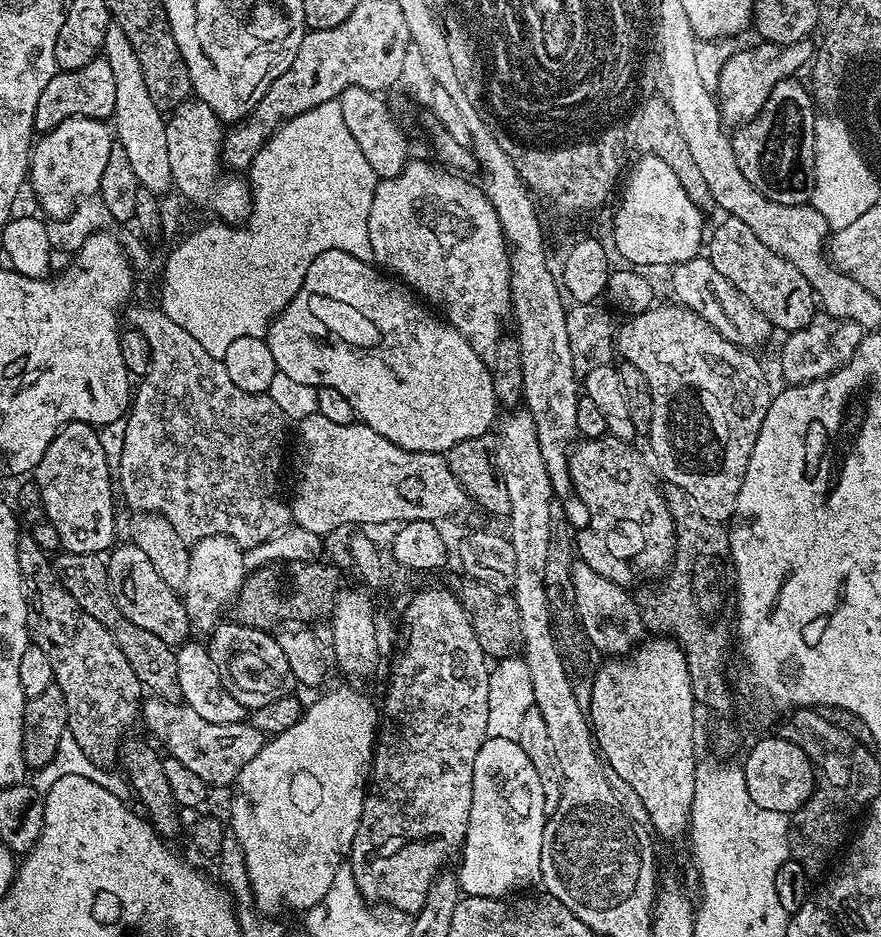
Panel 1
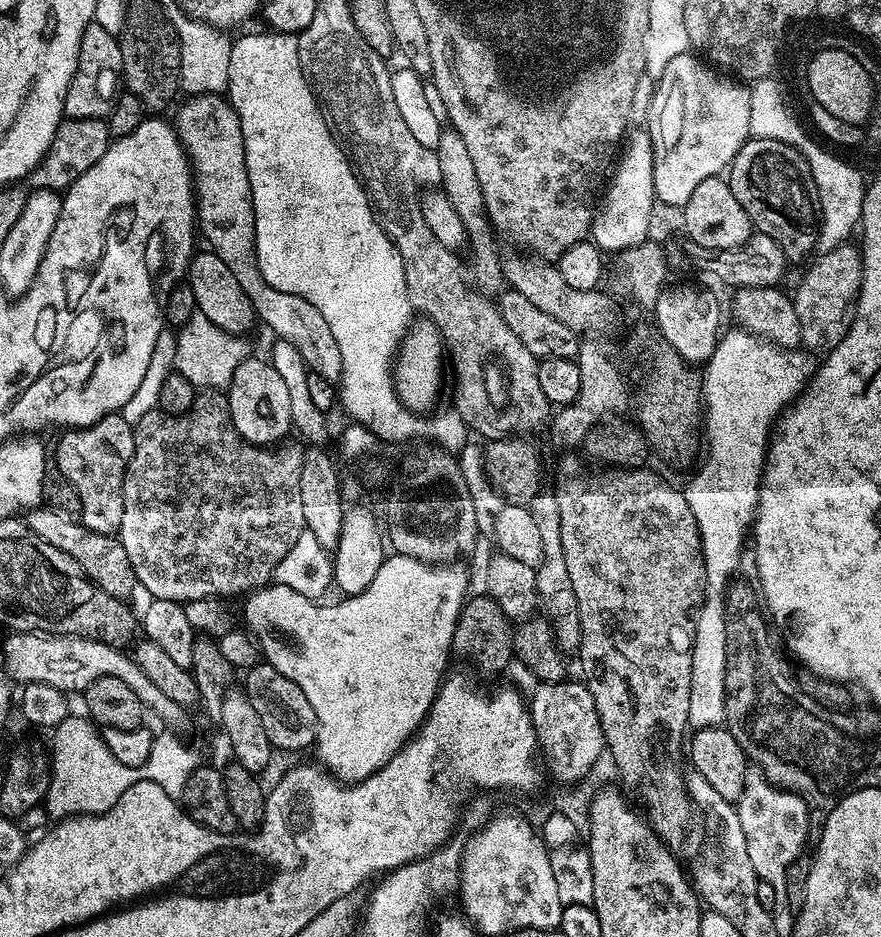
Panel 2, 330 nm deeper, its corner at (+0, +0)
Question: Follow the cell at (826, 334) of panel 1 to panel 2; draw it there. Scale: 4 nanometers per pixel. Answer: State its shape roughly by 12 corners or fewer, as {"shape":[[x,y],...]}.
{"shape":[[849,242],[815,258],[794,303],[800,343],[827,354],[856,316],[864,257]]}

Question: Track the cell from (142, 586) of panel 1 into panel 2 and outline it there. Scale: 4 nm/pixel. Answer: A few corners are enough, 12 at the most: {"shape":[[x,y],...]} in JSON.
{"shape":[[47,506],[28,529],[70,554],[106,594],[127,601],[136,575],[116,536]]}

